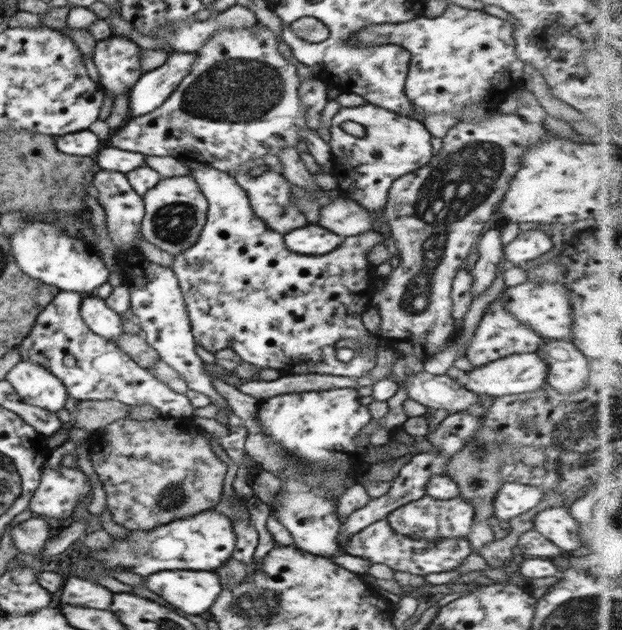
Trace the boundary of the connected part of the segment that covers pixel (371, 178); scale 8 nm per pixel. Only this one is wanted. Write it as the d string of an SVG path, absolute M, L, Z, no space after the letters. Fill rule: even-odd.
M369 103L359 107L339 108L331 120L331 125L331 139L328 144L333 160L330 173L337 180L339 195L349 197L362 205L371 214L373 232L384 235L392 247L392 233L383 215L388 191L398 177L429 163L434 156L429 142L432 135L419 120ZM345 121L355 121L363 125L365 136L358 138L345 132L341 128Z

